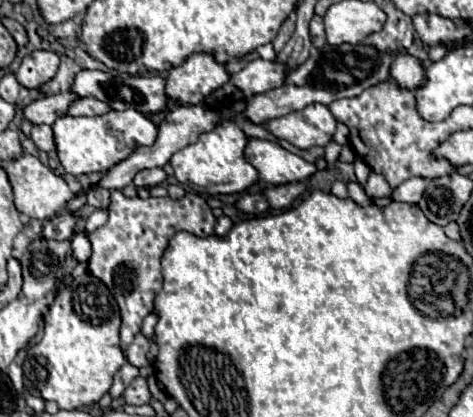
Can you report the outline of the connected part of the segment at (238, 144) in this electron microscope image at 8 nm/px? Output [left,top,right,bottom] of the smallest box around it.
[171,120,257,194]

